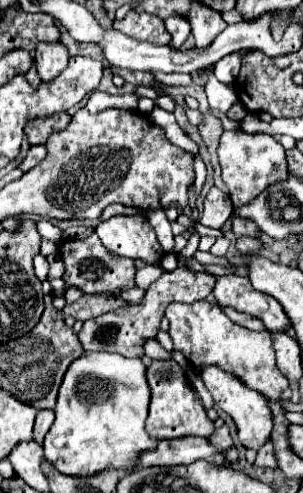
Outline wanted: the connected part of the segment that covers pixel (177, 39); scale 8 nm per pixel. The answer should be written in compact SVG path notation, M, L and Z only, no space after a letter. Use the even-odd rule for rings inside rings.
M183 17L165 19L165 27L167 27L169 35L171 35L171 43L169 45L173 49L179 49L185 43L185 39L191 35L191 27L189 27L187 19L183 19Z

